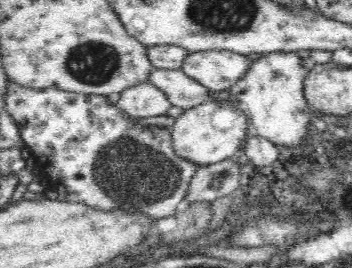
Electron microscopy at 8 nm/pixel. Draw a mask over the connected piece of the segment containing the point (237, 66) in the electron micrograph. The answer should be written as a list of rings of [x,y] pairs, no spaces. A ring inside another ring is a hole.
[[[208,50],[189,53],[180,69],[209,91],[221,92],[231,89],[252,62],[245,54]]]

